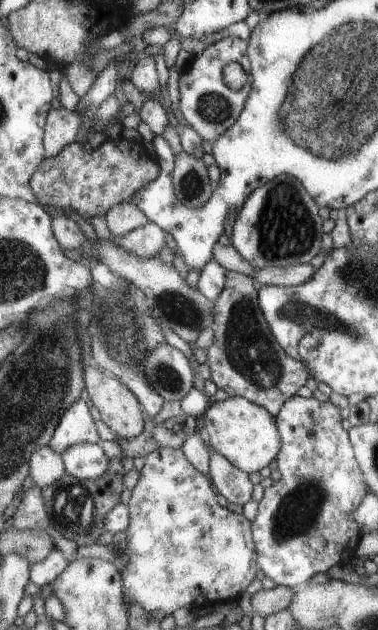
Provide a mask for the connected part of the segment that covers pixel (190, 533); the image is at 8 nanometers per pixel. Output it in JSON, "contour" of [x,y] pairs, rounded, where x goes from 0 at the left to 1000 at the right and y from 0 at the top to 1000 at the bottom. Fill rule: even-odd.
{"contour":[[[429,710],[386,722],[381,743],[370,751],[370,759],[360,771],[347,778],[347,790],[336,802],[347,824],[339,838],[331,841],[339,859],[331,876],[344,881],[344,887],[331,895],[320,908],[320,916],[328,919],[331,954],[341,960],[352,960],[354,957],[368,959],[389,973],[429,968],[429,971],[439,971],[439,975],[460,975],[471,967],[503,962],[519,967],[545,968],[569,957],[585,957],[593,956],[593,952],[616,954],[624,951],[624,946],[635,946],[635,943],[656,933],[656,927],[677,917],[685,895],[677,895],[680,876],[672,876],[675,860],[667,857],[669,841],[661,841],[661,829],[656,829],[640,816],[616,814],[577,800],[556,762],[492,727],[481,713]]]}

